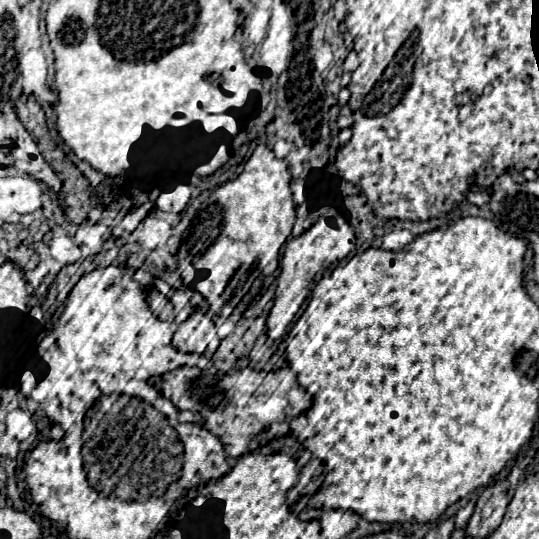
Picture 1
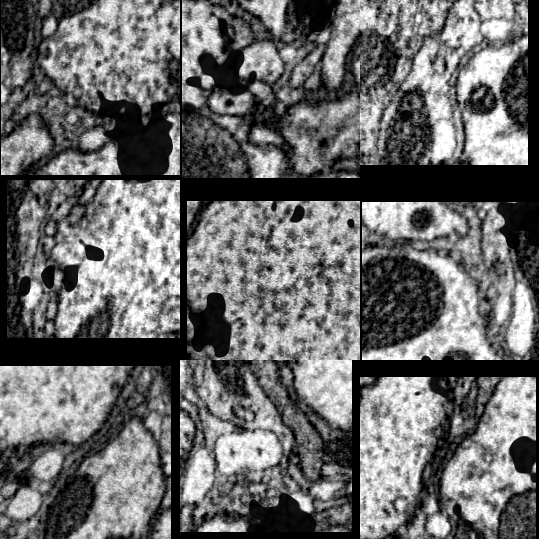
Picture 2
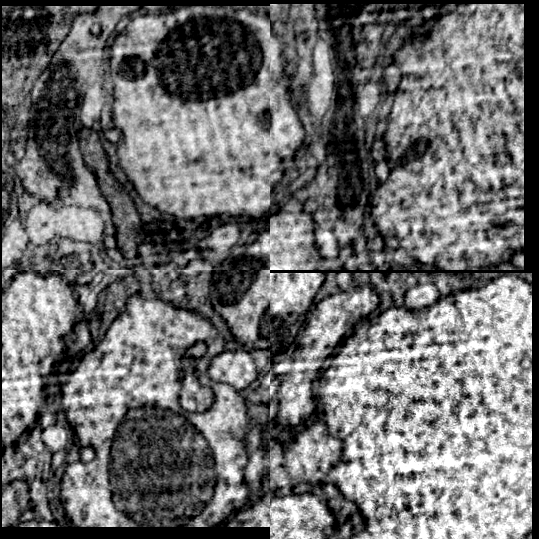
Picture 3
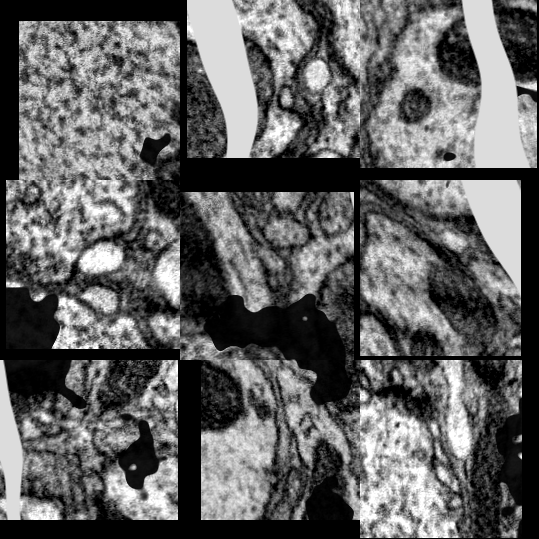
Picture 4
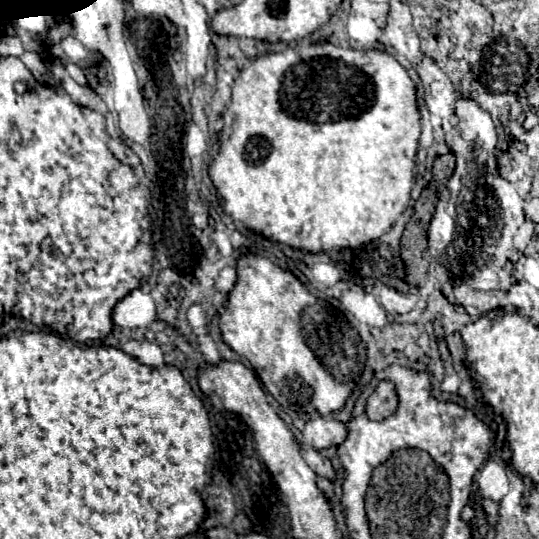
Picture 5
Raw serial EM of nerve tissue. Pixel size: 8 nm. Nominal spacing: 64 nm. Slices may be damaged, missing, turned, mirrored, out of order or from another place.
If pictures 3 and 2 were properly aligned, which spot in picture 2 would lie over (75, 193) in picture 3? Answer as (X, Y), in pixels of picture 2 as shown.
(259, 420)

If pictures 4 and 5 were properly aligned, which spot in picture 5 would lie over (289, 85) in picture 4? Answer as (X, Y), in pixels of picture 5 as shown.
(472, 490)

